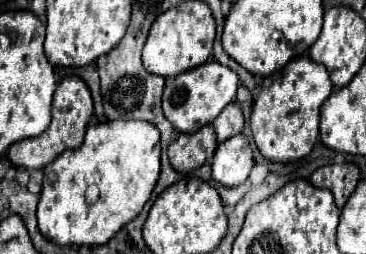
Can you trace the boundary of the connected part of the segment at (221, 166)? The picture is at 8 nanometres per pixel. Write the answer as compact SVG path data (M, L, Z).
M240 133L222 141L212 159L212 177L224 187L238 187L244 183L254 167L248 139Z

